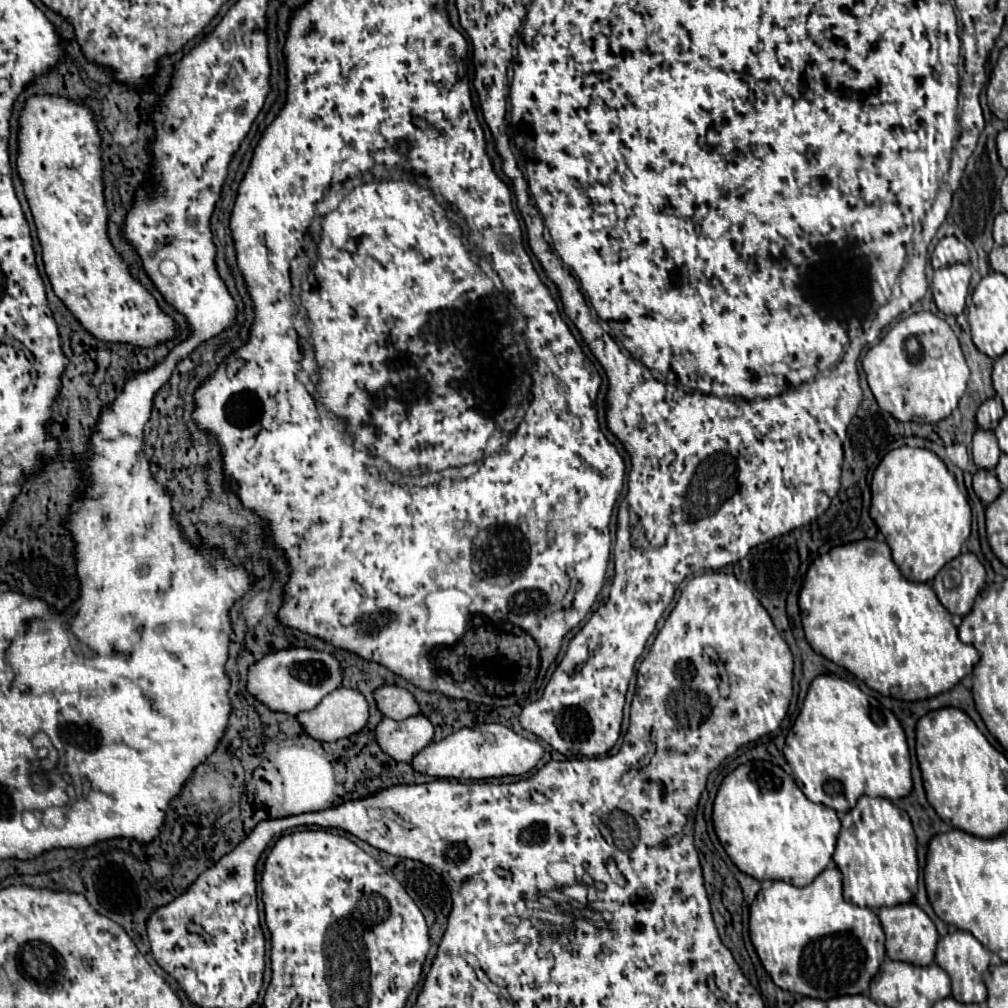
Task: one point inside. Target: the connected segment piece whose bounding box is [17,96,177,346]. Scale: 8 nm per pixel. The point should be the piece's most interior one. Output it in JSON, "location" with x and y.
{"location":[59,161]}

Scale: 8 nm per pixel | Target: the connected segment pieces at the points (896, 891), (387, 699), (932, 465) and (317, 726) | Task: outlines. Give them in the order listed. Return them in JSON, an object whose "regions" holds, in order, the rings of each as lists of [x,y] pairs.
{"regions":[[[[863,796],[843,818],[833,860],[843,874],[843,898],[857,906],[881,908],[911,902],[917,892],[917,852],[911,820],[885,798]]],[[[379,686],[375,692],[375,702],[377,708],[383,716],[393,718],[393,720],[405,720],[409,716],[419,714],[419,704],[413,698],[413,694],[409,694],[403,688],[397,686]]],[[[901,446],[883,456],[871,480],[871,518],[891,546],[907,580],[931,582],[955,556],[971,532],[971,508],[943,460],[927,448]]],[[[337,688],[331,694],[327,694],[313,710],[299,712],[297,720],[303,726],[303,730],[307,730],[307,734],[311,734],[311,738],[315,738],[319,742],[335,742],[339,738],[357,734],[369,720],[369,708],[367,708],[367,700],[363,698],[361,692],[351,690],[351,688]]]]}

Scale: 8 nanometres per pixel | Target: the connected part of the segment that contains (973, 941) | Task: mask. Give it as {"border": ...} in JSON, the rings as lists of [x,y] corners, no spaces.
{"border":[[[955,930],[955,932],[947,934],[945,938],[941,938],[937,944],[935,962],[939,966],[943,966],[947,970],[947,974],[951,976],[951,988],[953,988],[951,996],[955,1000],[967,1002],[967,1004],[981,1004],[987,1000],[987,988],[983,984],[983,972],[989,966],[989,952],[981,946],[981,942],[971,932]]]}

